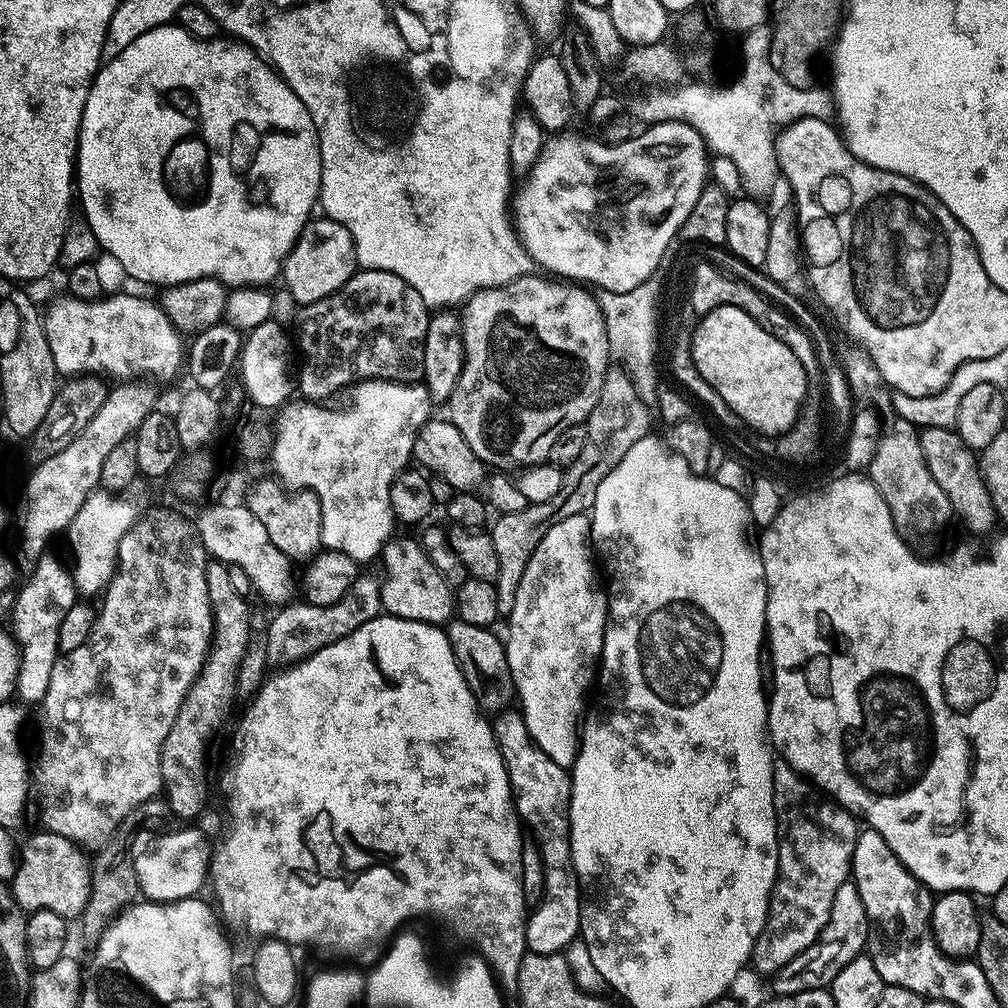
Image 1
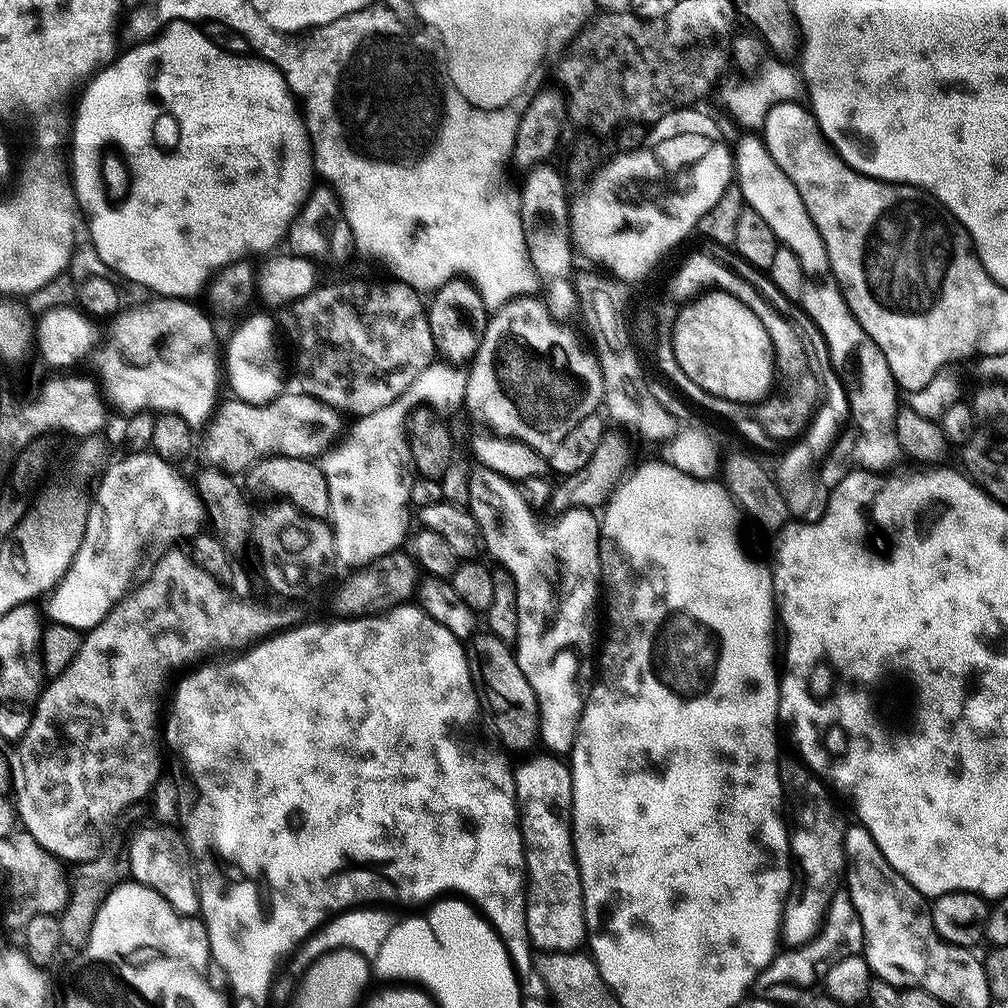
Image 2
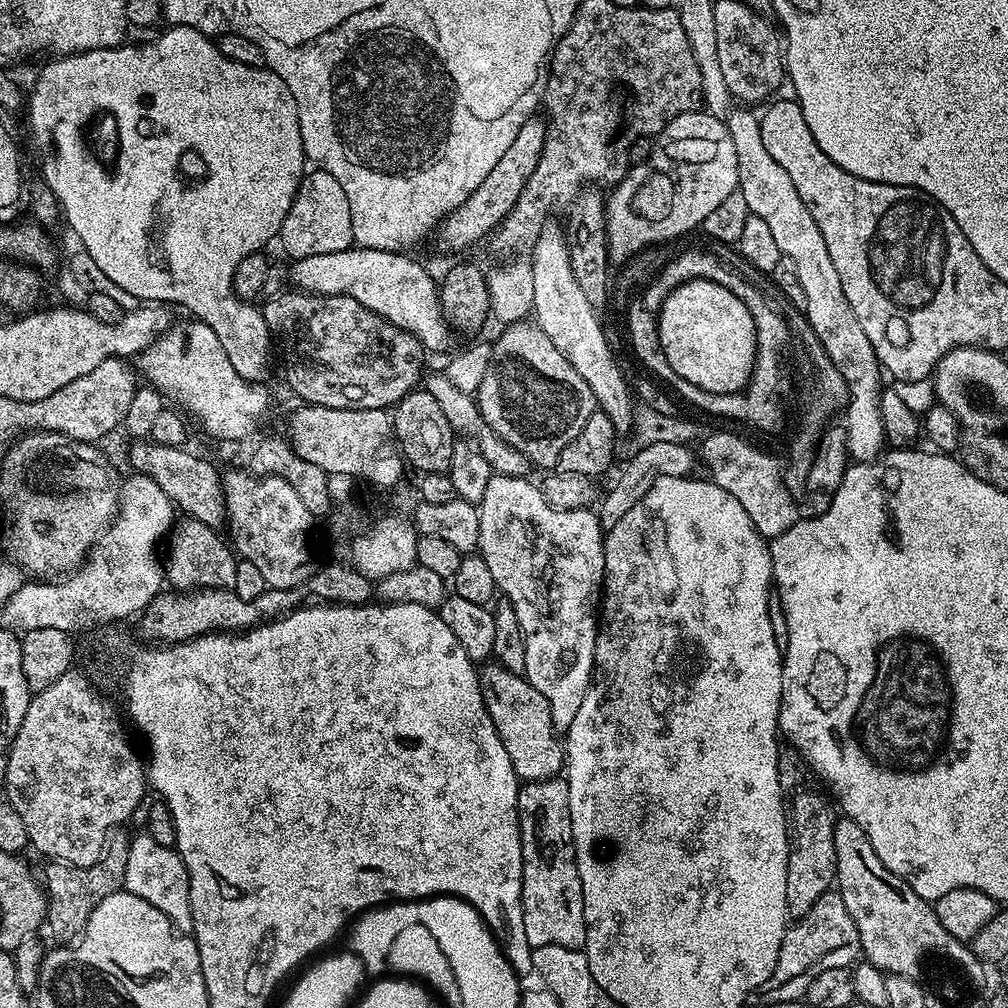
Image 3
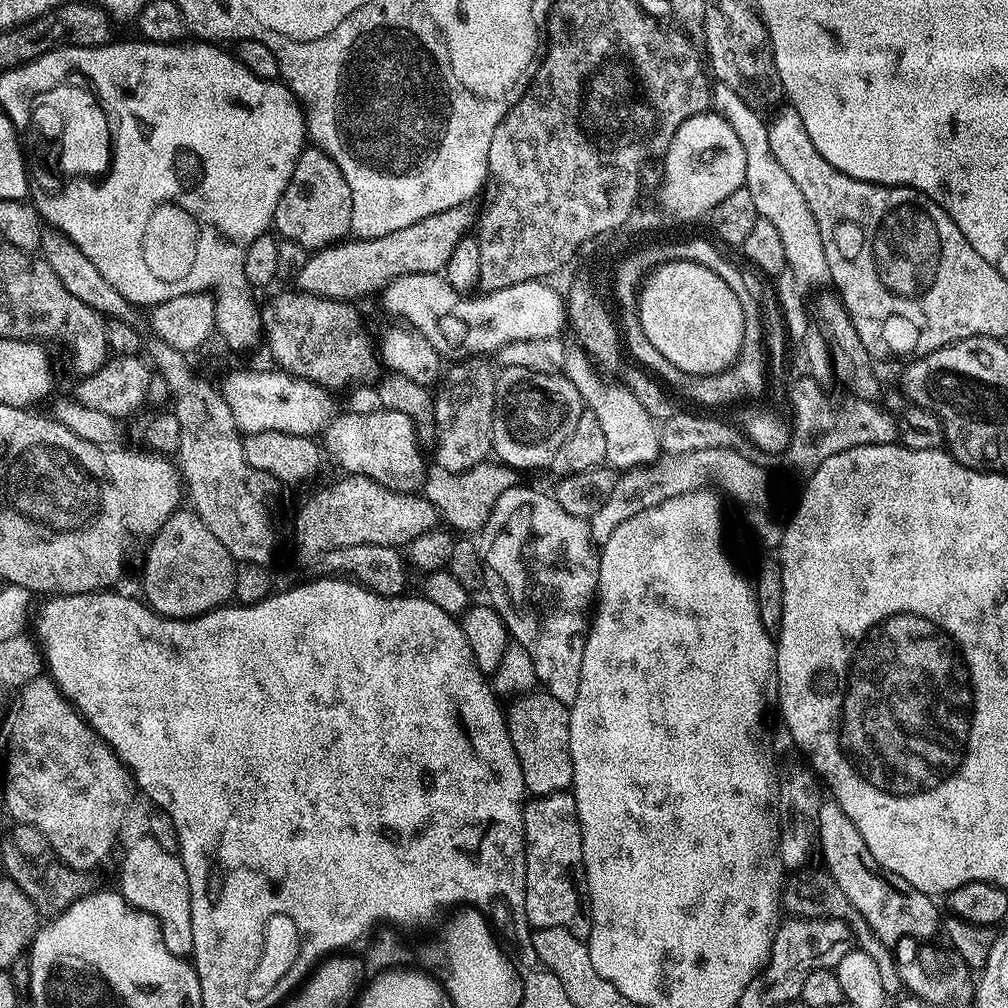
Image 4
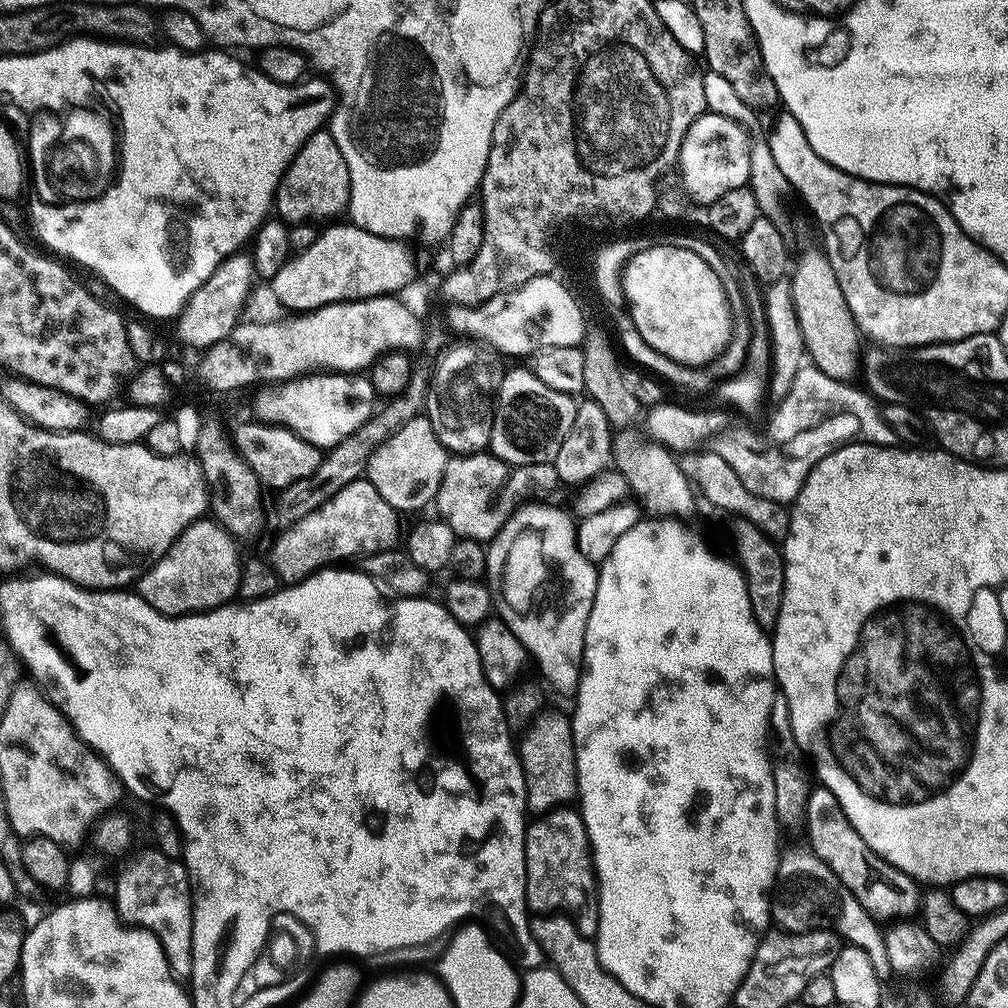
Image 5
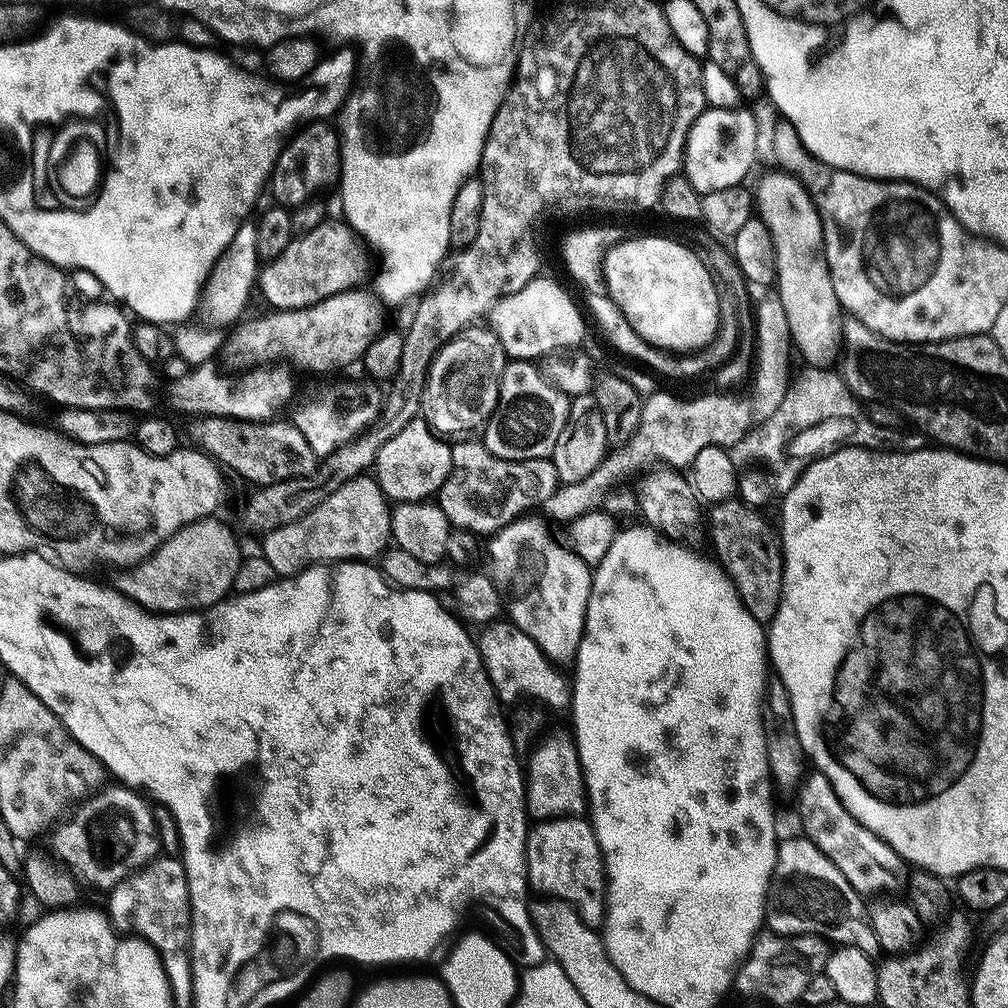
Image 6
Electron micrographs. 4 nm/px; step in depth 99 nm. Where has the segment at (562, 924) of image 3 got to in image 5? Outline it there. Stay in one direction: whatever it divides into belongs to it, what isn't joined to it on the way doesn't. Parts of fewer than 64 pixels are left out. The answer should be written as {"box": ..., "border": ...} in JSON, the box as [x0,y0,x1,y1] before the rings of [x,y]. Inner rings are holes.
{"box":[524,806,598,938],"border":[[[557,806],[551,812],[546,812],[535,817],[536,821],[529,823],[526,827],[526,838],[524,845],[526,846],[526,902],[528,903],[528,911],[532,914],[559,914],[567,916],[574,922],[574,926],[578,930],[578,934],[589,938],[595,937],[596,927],[598,926],[598,914],[596,913],[596,873],[592,866],[592,849],[588,847],[588,835],[586,834],[586,826],[583,818],[580,817],[579,811],[572,806]]]}

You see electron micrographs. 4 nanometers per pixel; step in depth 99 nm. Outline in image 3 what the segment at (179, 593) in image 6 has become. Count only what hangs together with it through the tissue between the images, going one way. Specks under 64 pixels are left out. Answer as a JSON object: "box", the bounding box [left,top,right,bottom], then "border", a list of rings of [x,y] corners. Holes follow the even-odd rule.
{"box":[166,518,238,590],"border":[[[188,518],[183,522],[185,524],[175,525],[167,541],[167,544],[169,543],[168,564],[166,560],[167,583],[176,590],[235,589],[234,574],[238,557],[230,547],[229,541],[217,529],[206,526],[203,520]]]}

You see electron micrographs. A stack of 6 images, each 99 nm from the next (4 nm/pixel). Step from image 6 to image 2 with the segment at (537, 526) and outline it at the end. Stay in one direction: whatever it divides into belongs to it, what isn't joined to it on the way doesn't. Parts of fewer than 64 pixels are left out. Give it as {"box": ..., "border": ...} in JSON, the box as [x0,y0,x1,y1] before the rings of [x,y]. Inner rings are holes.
{"box":[510,508,602,754],"border":[[[569,508],[561,511],[561,516],[553,519],[552,532],[544,532],[544,536],[536,536],[536,540],[532,540],[532,544],[520,544],[514,552],[510,567],[513,580],[516,582],[517,588],[517,616],[518,630],[514,641],[514,651],[516,653],[516,661],[518,666],[522,666],[522,674],[526,674],[526,682],[530,682],[530,690],[534,690],[536,701],[538,702],[538,710],[540,711],[540,734],[539,743],[545,744],[547,751],[552,754],[568,754],[571,753],[574,746],[574,738],[578,730],[578,722],[580,715],[584,709],[584,702],[590,687],[590,676],[588,680],[587,672],[594,668],[594,652],[592,656],[592,647],[597,647],[598,632],[596,636],[596,599],[602,596],[602,581],[600,578],[600,521],[597,513],[593,513],[593,509],[589,508]]]}

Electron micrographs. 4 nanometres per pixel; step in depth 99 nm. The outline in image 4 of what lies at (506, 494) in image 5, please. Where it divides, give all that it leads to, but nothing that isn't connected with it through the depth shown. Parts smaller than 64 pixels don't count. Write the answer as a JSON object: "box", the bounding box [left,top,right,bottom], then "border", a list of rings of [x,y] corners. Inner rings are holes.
{"box":[422,462,513,534],"border":[[[485,462],[474,466],[468,472],[451,472],[432,466],[425,471],[422,495],[436,507],[441,519],[446,524],[448,522],[449,529],[457,533],[460,531],[460,534],[476,534],[487,522],[494,502],[498,502],[498,498],[507,488],[513,487],[512,476],[513,469],[499,462]]]}

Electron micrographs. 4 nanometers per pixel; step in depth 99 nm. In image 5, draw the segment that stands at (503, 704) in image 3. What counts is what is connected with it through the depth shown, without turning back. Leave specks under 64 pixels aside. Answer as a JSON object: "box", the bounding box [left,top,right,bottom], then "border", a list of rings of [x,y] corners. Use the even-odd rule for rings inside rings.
{"box":[518,710,577,814],"border":[[[541,710],[536,713],[530,723],[524,728],[518,740],[518,755],[520,765],[524,771],[526,782],[526,794],[528,795],[528,806],[533,813],[543,814],[551,812],[557,806],[567,805],[577,799],[576,790],[576,751],[572,745],[572,722],[567,715],[560,712],[548,712]]]}

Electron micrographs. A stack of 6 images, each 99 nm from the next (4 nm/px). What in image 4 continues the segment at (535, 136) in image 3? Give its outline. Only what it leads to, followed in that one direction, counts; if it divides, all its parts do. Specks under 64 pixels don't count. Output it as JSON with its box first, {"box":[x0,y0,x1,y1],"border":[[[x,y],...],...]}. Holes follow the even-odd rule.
{"box":[295,203,478,302],"border":[[[471,203],[450,206],[450,210],[430,214],[430,218],[402,226],[402,230],[394,230],[394,234],[386,234],[382,238],[348,238],[333,244],[331,248],[313,251],[309,255],[312,257],[301,266],[295,287],[315,296],[352,302],[357,299],[355,296],[368,296],[374,291],[377,293],[389,280],[395,280],[405,272],[443,273],[446,262],[450,262],[450,254],[454,254],[454,246],[458,246],[458,242],[462,242],[462,238],[477,227],[478,212],[472,207]]]}

